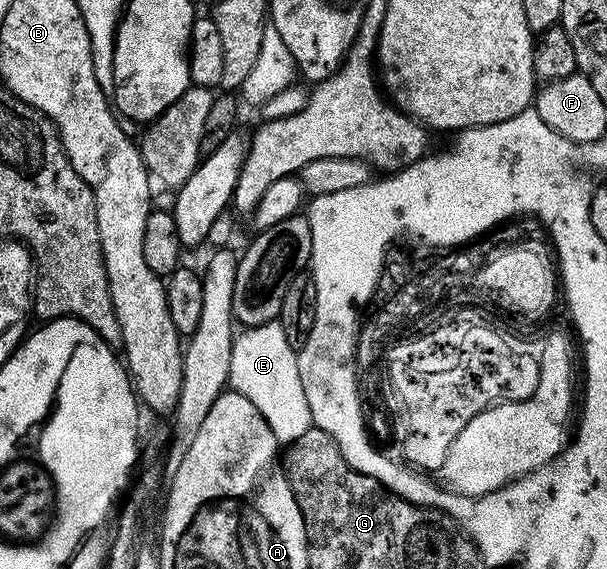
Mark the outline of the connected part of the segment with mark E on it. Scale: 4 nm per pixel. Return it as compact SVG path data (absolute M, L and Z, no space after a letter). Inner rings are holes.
M279 321L246 327L234 338L228 386L247 397L247 401L263 413L278 444L294 443L313 426L311 405L307 405L303 381L299 381L297 351L287 341L287 333L283 333L283 325Z

